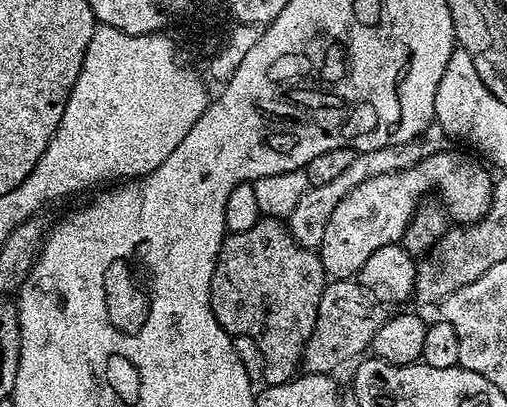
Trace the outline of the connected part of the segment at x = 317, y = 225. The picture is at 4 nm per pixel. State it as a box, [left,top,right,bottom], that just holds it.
[286,140,432,250]

